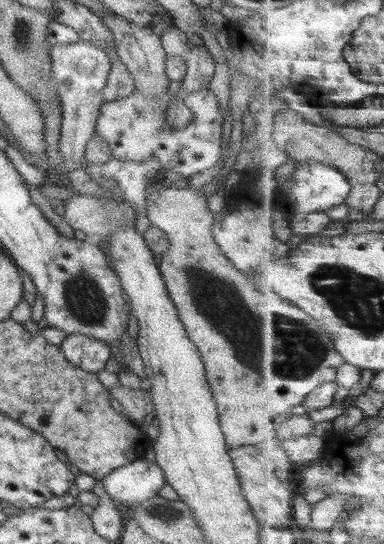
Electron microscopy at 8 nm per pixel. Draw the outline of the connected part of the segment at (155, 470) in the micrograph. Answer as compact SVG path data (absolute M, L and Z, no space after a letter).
M137 459L107 474L101 483L104 490L126 511L134 504L158 495L167 480L164 471L156 463Z

